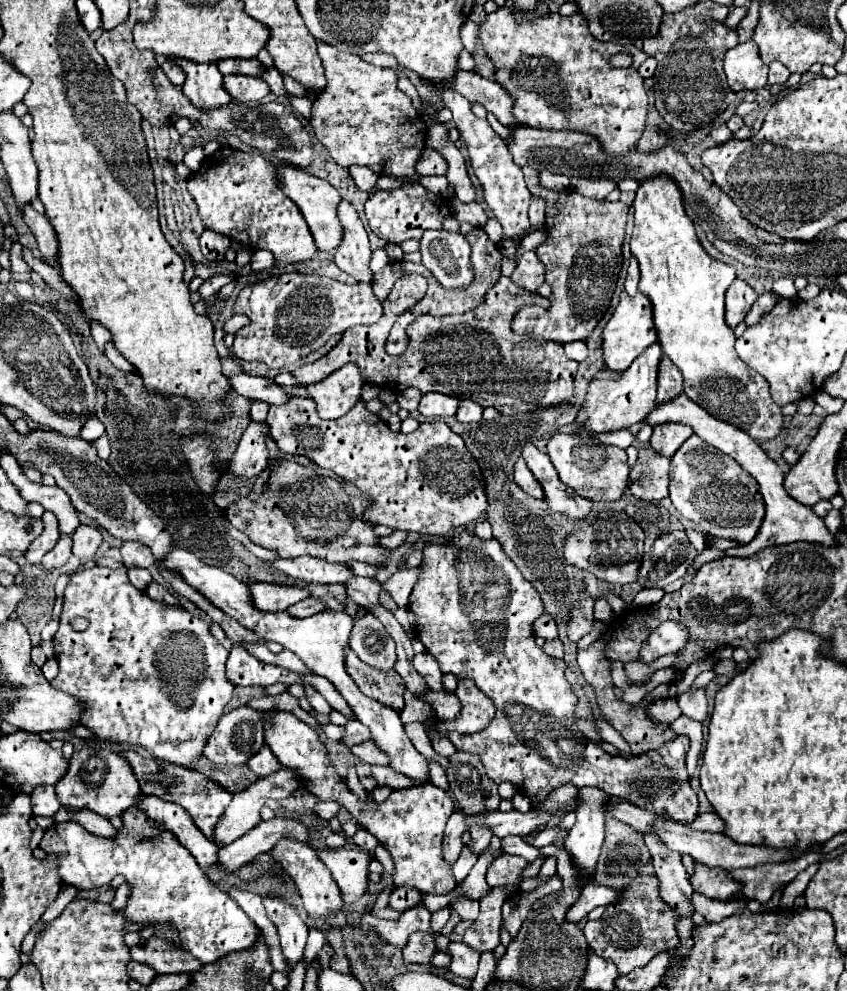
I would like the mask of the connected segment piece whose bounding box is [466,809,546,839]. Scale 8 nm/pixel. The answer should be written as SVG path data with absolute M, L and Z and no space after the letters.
M492 811L492 813L484 813L482 819L480 815L474 815L466 825L468 829L472 825L478 825L478 823L484 823L492 829L492 833L500 839L508 837L508 835L518 835L518 837L526 837L530 835L538 825L542 825L542 821L546 821L546 817L538 817L538 813L534 811L528 811L528 813L520 813L520 811L508 811L508 813L502 813L502 811Z

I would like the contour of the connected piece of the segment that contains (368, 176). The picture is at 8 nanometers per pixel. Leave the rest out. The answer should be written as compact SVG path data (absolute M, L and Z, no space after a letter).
M352 165L352 167L350 167L350 175L352 175L354 183L356 183L360 189L374 189L374 187L376 187L378 175L376 175L376 173L372 173L372 169L370 169L370 167Z

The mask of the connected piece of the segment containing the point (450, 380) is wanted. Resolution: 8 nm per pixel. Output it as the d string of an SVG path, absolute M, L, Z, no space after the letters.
M410 273L410 275L400 277L394 283L390 295L382 301L384 313L382 313L378 323L346 329L342 339L324 357L320 357L314 363L306 363L306 365L294 369L292 377L298 379L302 385L310 385L310 383L322 381L334 369L340 369L342 365L346 365L346 361L354 361L360 367L362 379L366 379L372 385L378 385L380 389L388 389L392 393L400 393L402 389L414 385L422 393L438 391L438 393L456 397L456 399L470 399L470 401L474 401L474 403L478 403L482 407L494 407L502 415L516 415L516 413L534 411L538 407L572 401L572 389L574 389L574 377L576 377L578 363L564 355L564 349L562 349L560 343L544 341L544 339L532 339L532 337L522 337L522 335L514 335L514 331L512 331L514 315L524 305L550 305L550 303L548 303L548 299L542 299L542 295L530 293L530 291L514 285L510 277L500 277L494 283L494 287L486 293L486 301L482 305L478 305L476 309L468 311L466 315L464 313L460 313L460 315L444 315L444 317L418 315L416 321L412 321L408 325L408 337L410 337L408 349L402 355L398 355L398 357L390 357L384 351L384 343L386 343L386 337L390 333L390 327L394 325L394 319L404 309L410 309L412 305L416 305L424 297L424 293L426 293L426 279L422 275Z

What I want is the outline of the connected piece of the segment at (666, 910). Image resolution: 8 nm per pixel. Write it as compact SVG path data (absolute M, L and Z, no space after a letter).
M640 875L624 889L622 901L608 905L600 919L584 925L584 937L596 955L612 961L618 973L626 975L636 967L644 967L656 953L678 945L674 921L674 911L658 895L658 879L654 875Z

